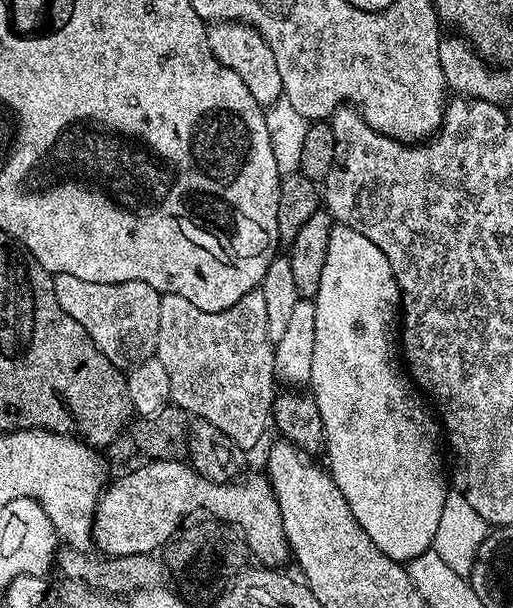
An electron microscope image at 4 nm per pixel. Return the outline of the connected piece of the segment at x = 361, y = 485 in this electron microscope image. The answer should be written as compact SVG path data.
M332 224L329 251L325 251L325 267L321 271L321 287L317 287L313 300L317 328L313 338L309 392L315 398L317 411L321 411L330 475L337 487L341 487L341 495L345 495L345 503L349 503L349 511L353 511L353 519L361 523L365 535L369 535L389 559L409 563L434 546L449 481L445 476L445 461L443 465L439 458L441 429L436 414L405 372L401 360L397 344L401 298L393 267L389 267L389 259L385 259L381 247L369 243L361 231L353 231L348 225Z

